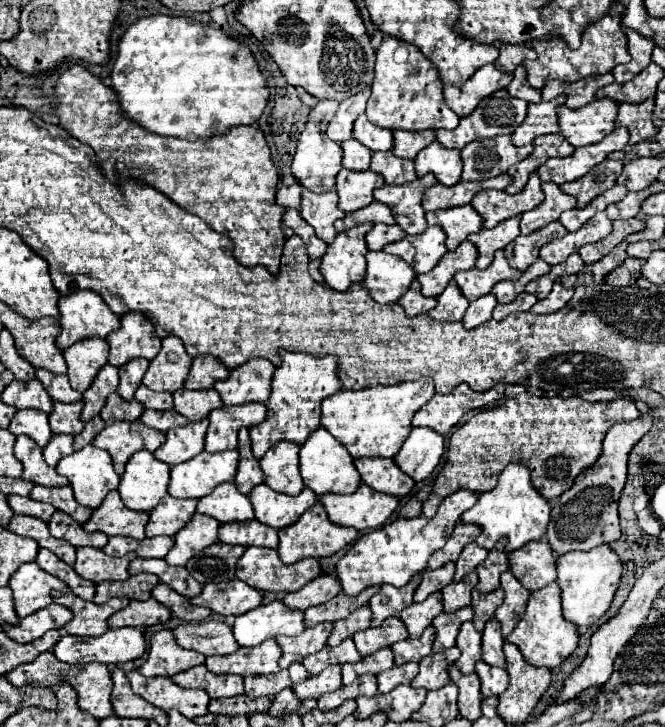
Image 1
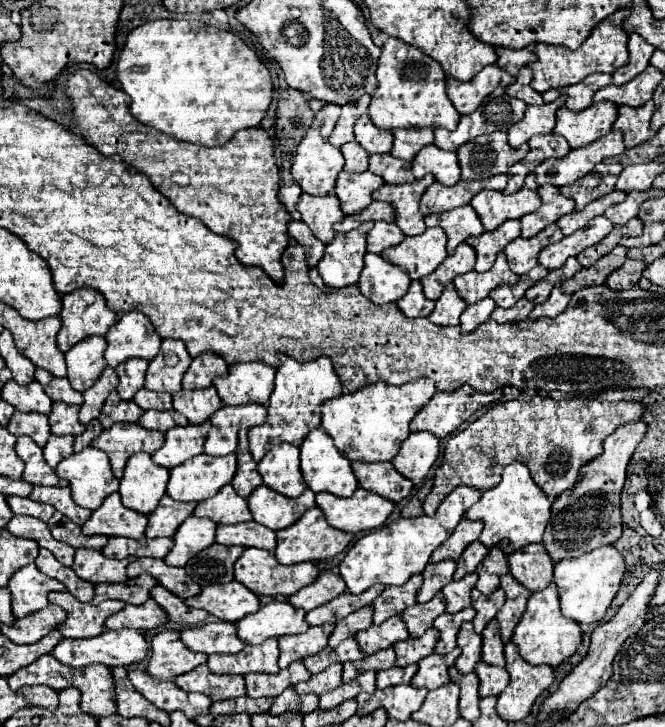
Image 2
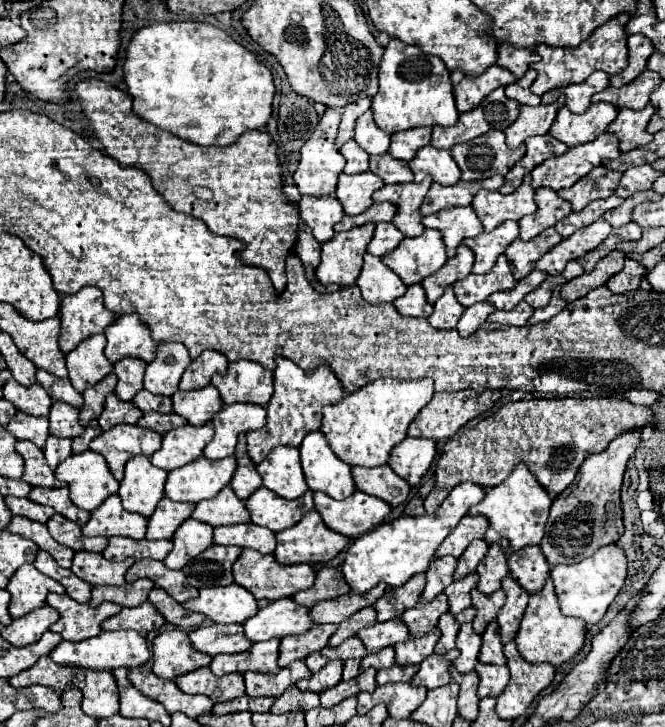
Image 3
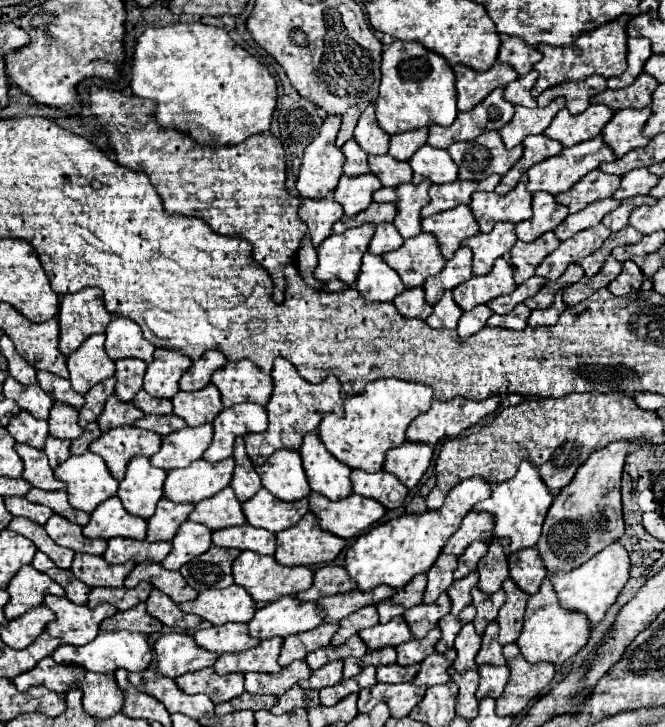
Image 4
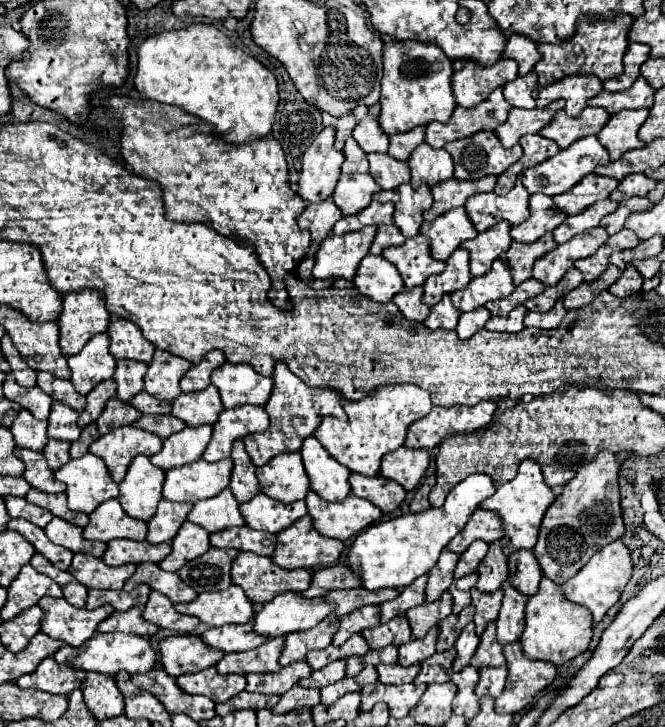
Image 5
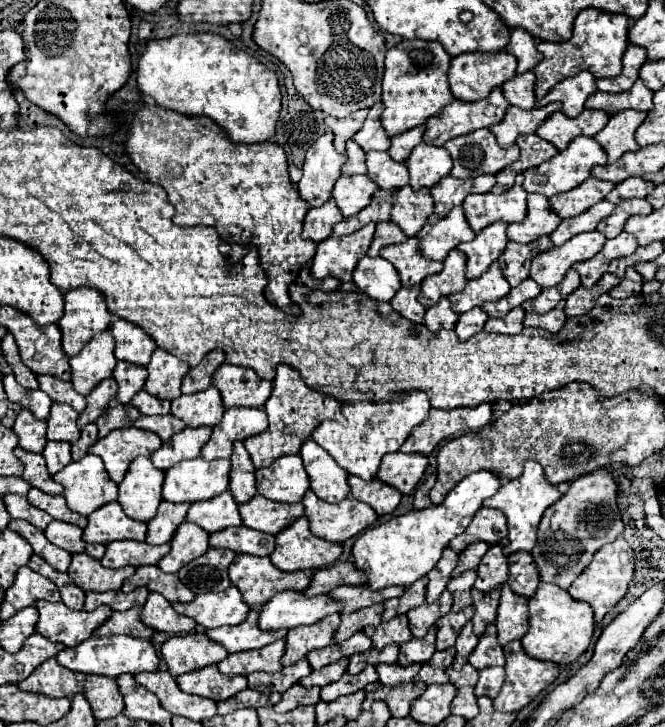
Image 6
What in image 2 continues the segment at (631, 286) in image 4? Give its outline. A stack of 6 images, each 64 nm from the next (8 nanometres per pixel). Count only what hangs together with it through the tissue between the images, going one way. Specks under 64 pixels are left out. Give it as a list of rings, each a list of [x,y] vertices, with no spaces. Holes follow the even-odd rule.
[[[626,258],[624,266],[618,268],[616,272],[612,272],[612,276],[608,276],[606,286],[612,290],[630,290],[632,286],[638,284],[644,268],[646,268],[646,264],[642,260]]]

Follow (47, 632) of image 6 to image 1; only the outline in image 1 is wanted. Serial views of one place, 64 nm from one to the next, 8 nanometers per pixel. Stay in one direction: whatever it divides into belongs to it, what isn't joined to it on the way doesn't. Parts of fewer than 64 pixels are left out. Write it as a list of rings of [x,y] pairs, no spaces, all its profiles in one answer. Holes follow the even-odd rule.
[[[70,590],[68,592],[50,592],[52,600],[56,604],[66,606],[74,618],[64,626],[66,634],[72,636],[100,636],[108,630],[108,618],[122,610],[124,606],[128,606],[128,600],[124,598],[110,598],[104,604],[94,604],[94,602],[86,602],[80,600],[78,596],[74,596]]]

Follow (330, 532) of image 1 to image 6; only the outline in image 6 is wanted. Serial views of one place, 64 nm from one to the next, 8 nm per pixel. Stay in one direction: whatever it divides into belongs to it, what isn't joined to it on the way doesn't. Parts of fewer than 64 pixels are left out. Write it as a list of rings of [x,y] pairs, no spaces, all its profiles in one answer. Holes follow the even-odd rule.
[[[302,516],[276,534],[276,548],[270,554],[270,560],[284,572],[316,570],[336,562],[340,554],[342,546],[314,536],[308,528],[308,520]]]

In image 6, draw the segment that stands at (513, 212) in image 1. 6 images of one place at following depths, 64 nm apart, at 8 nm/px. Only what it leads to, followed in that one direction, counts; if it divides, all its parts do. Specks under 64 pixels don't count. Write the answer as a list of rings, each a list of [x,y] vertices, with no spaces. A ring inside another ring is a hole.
[[[522,174],[516,176],[516,184],[504,194],[472,194],[462,204],[466,220],[474,232],[490,226],[496,220],[520,222],[526,216],[526,192],[522,188]]]

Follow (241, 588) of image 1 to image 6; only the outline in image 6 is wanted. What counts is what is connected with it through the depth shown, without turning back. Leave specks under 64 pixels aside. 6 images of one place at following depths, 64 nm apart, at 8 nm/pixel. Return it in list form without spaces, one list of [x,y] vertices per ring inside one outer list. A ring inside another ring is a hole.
[[[230,586],[224,592],[206,592],[198,594],[188,604],[172,604],[172,608],[178,614],[190,616],[196,620],[196,624],[204,628],[220,628],[220,626],[234,626],[246,620],[250,606],[242,602],[240,590],[236,586]]]

